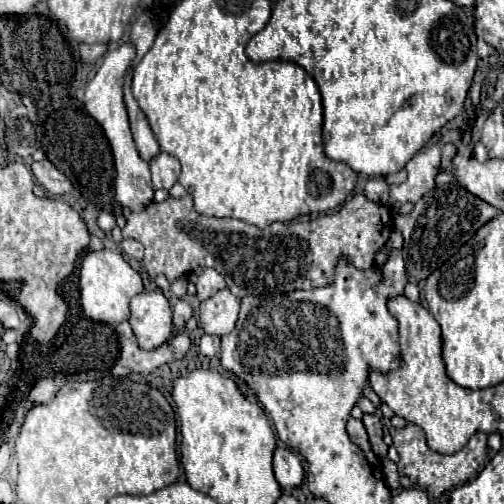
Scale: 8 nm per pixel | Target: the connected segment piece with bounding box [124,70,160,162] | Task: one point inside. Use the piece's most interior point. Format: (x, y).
(145, 142)

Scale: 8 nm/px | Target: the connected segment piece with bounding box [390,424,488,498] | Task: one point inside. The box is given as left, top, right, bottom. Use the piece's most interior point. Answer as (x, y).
(436, 473)

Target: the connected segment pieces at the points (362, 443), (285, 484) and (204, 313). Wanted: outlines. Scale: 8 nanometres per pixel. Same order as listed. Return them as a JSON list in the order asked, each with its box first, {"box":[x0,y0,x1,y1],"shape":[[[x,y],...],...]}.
[{"box":[346,418,370,452],"shape":[[[350,418],[350,420],[348,420],[348,426],[346,426],[346,430],[348,430],[348,436],[352,438],[352,442],[354,442],[356,446],[360,446],[364,452],[368,452],[368,450],[370,450],[368,434],[366,434],[366,428],[364,428],[362,420]]]},{"box":[274,448,304,492],"shape":[[[276,448],[274,452],[274,474],[284,492],[298,488],[304,480],[304,468],[300,458],[288,448]]]},{"box":[200,288,240,336],"shape":[[[228,288],[216,292],[212,298],[200,302],[200,324],[206,334],[224,336],[232,332],[240,310],[240,298],[236,298]]]}]

